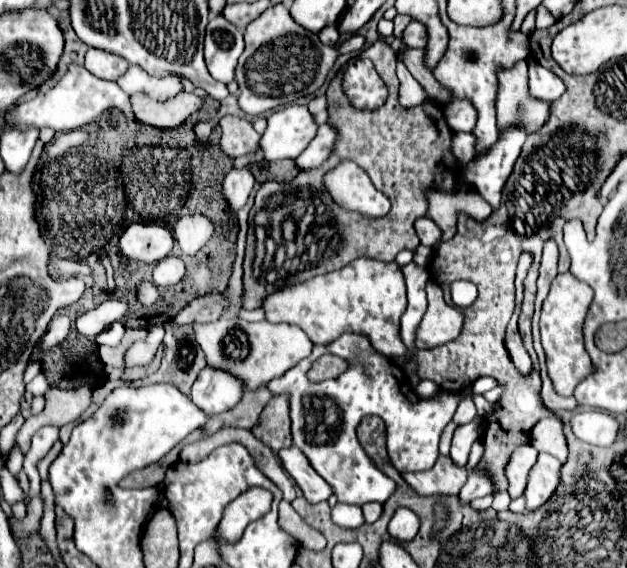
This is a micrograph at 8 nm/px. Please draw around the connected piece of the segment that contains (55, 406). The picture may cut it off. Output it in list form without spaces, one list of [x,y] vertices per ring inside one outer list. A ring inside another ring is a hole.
[[[49,387],[47,393],[51,393],[51,403],[47,401],[45,409],[41,413],[25,419],[21,431],[17,433],[17,445],[23,449],[23,453],[29,451],[33,433],[43,425],[59,425],[59,427],[63,425],[61,427],[61,441],[67,443],[71,429],[77,425],[71,421],[75,421],[91,403],[91,389],[89,387],[79,387],[73,391]]]

